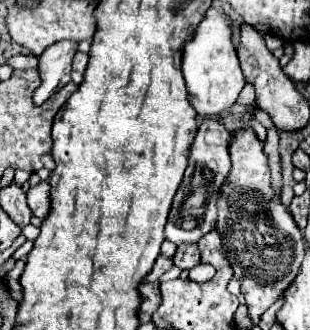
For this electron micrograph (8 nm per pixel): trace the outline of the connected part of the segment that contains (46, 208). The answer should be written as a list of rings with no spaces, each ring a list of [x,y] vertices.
[[[41,181],[37,187],[31,187],[27,191],[27,203],[33,211],[35,217],[45,219],[47,213],[51,211],[51,197],[49,197],[49,183]]]

